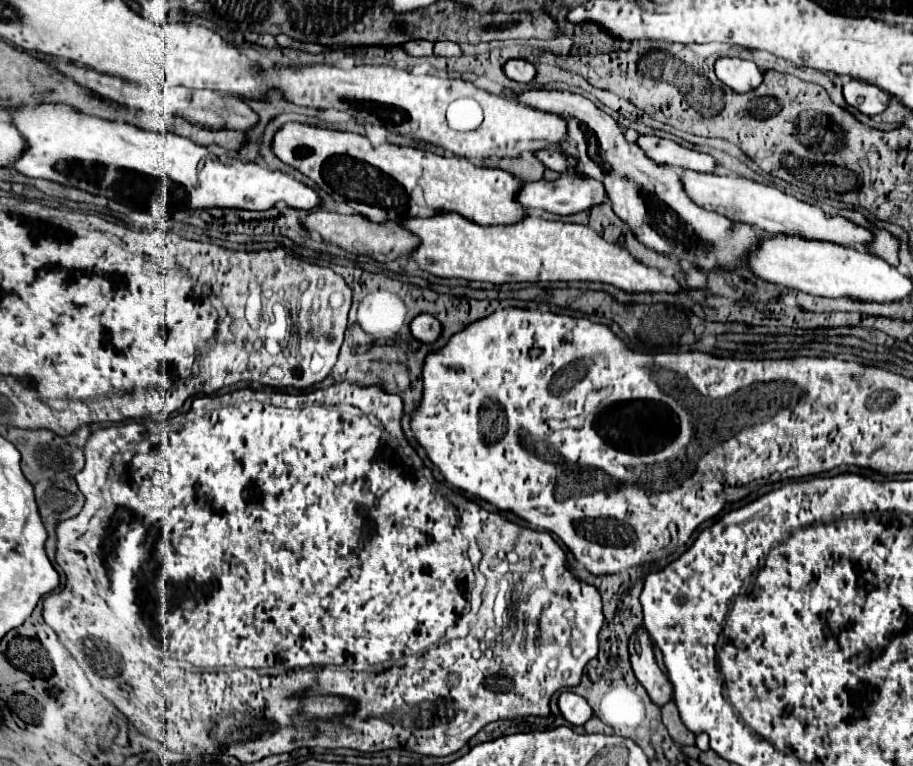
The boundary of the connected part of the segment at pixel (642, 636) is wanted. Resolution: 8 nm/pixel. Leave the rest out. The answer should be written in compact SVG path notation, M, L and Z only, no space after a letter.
M638 627L630 637L628 649L630 649L630 663L638 681L648 691L650 699L662 707L672 699L672 683L660 671L654 659L654 643L650 633L644 627Z

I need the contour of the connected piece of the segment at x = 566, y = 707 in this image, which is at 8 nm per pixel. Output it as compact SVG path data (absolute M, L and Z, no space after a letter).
M564 691L558 699L558 705L562 717L572 725L584 725L592 717L592 707L588 705L588 701L572 691Z

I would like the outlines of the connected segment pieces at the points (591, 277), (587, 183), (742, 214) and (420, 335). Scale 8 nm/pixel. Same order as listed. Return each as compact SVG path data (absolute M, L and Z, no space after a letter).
M440 213L430 219L406 219L402 223L408 231L420 237L420 247L410 255L420 263L420 267L438 277L460 277L468 281L484 281L484 283L536 283L536 281L594 281L614 285L626 293L678 293L682 287L676 279L666 277L662 271L654 267L646 267L642 261L632 257L626 249L616 243L606 243L596 231L590 227L574 225L574 223L558 223L544 221L536 217L526 217L524 221L508 227L482 227L476 225L456 213Z
M566 173L556 181L540 181L540 183L526 183L520 189L518 201L528 207L528 209L544 209L548 213L556 213L556 215L572 215L578 211L586 211L590 207L602 205L608 201L608 195L604 191L604 185L596 179L588 179L582 177L578 173Z
M684 171L682 183L686 193L696 199L700 207L706 207L708 211L720 213L732 221L742 221L752 227L766 229L770 233L782 233L782 235L800 235L802 239L820 239L830 243L840 243L844 247L858 247L864 249L868 243L874 241L874 235L860 227L842 215L826 215L820 207L808 205L804 201L798 201L796 197L778 191L770 185L760 185L756 181L744 179L744 177L728 177L728 175L716 175L716 173L696 173L696 171Z
M418 315L418 319L410 323L410 329L412 329L412 335L422 343L434 343L442 333L440 321L434 319L432 315Z

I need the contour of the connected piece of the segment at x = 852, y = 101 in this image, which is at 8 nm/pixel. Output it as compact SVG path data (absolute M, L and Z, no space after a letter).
M850 79L848 83L844 83L844 99L848 105L856 107L860 113L874 117L884 111L888 97L884 95L884 91L880 91L870 83Z

